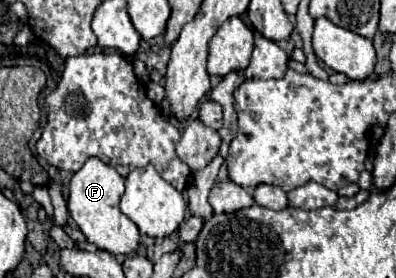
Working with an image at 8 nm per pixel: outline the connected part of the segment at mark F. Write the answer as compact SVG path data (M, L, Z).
M88 158L86 164L72 176L70 180L70 196L68 196L68 212L74 222L84 232L90 244L96 244L100 250L110 254L134 254L140 244L138 226L120 212L118 202L124 194L124 178L102 160Z

